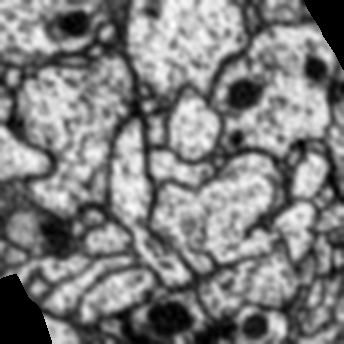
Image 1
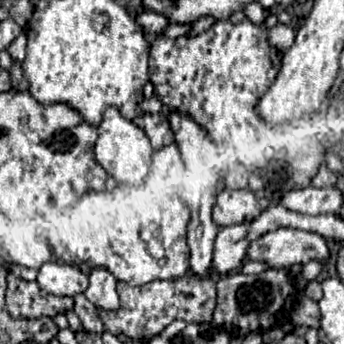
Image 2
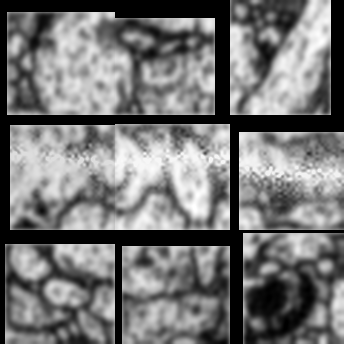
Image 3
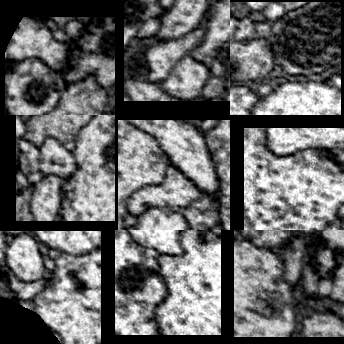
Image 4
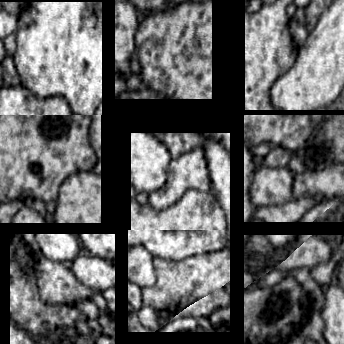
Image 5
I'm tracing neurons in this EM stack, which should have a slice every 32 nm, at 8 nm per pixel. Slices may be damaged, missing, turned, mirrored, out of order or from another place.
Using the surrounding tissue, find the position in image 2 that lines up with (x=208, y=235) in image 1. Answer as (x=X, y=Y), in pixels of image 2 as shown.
(x=143, y=252)

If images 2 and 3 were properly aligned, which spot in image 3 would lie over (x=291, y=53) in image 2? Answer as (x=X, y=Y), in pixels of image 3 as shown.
(x=280, y=53)

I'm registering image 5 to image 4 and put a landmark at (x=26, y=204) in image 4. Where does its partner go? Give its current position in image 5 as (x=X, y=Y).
(x=82, y=287)

